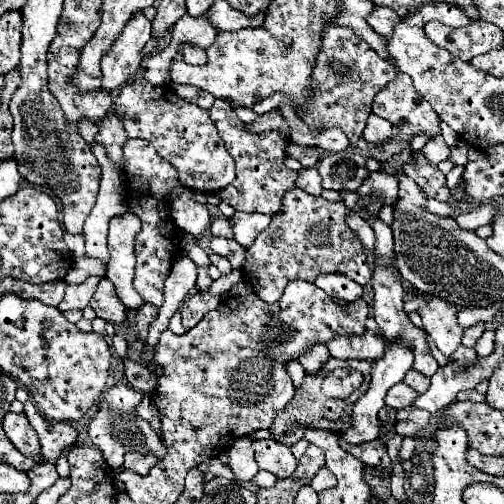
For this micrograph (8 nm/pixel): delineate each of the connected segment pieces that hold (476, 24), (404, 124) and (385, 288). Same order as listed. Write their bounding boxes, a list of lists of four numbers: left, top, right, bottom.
[[425,21,503,61],[373,73,439,135],[373,259,439,377]]

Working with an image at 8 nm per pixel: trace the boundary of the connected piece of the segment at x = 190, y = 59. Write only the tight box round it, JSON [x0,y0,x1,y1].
[183,43,207,65]

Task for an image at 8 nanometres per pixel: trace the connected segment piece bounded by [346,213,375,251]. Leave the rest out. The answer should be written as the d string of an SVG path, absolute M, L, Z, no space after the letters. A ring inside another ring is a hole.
M351 213L346 221L347 225L357 234L364 248L372 251L375 248L375 234L371 226L355 213Z

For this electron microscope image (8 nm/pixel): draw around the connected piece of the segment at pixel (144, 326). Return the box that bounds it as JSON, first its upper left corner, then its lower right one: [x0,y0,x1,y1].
[135,305,157,341]

